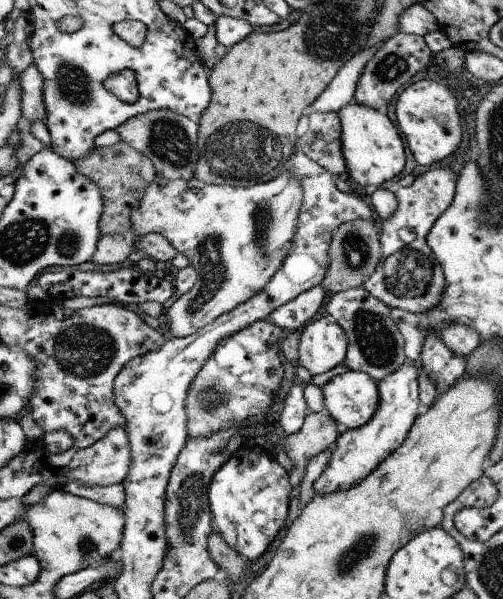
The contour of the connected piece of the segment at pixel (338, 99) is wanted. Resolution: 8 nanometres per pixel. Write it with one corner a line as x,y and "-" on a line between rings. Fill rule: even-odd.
378,45
367,48
357,53
345,66
335,75
329,86
317,97
317,100
303,111
303,115
309,116
313,113
331,113
339,111
339,108
349,103
354,98
358,80
361,78
366,64
378,51

